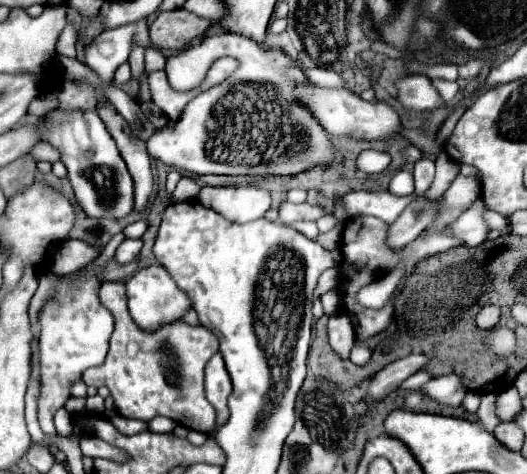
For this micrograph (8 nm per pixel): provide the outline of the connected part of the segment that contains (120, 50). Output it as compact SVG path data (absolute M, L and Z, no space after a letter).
M141 18L137 22L105 30L95 38L91 46L85 48L85 64L105 82L113 82L115 70L127 62L129 52L133 46L141 48L157 48L147 30L147 18Z

